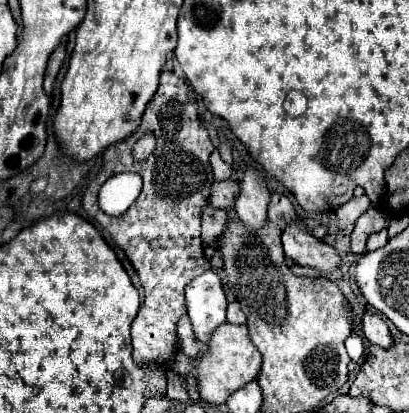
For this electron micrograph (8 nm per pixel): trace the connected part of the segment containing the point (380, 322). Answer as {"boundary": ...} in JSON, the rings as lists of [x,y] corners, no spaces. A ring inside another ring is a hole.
{"boundary":[[[365,312],[365,316],[363,316],[363,334],[371,344],[381,346],[381,348],[389,348],[393,344],[389,328],[387,328],[385,320],[379,314]]]}

